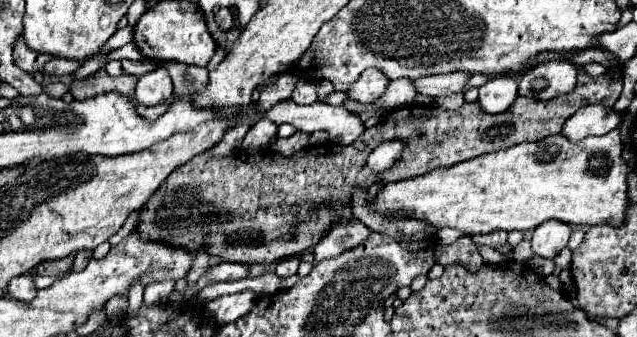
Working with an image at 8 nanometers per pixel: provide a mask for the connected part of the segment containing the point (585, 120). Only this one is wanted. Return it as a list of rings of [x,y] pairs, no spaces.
[[[587,105],[581,107],[569,121],[565,123],[565,131],[561,131],[571,141],[579,141],[589,135],[605,135],[621,125],[621,115],[613,107],[605,105]]]

